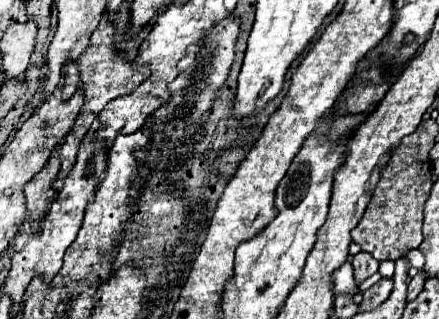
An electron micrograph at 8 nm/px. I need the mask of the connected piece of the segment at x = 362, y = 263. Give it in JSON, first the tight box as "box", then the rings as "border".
{"box":[352,252,380,288],"border":[[[360,252],[354,256],[352,260],[352,266],[354,266],[354,280],[356,280],[356,288],[372,274],[378,272],[380,262],[373,256],[370,256],[368,252]]]}

